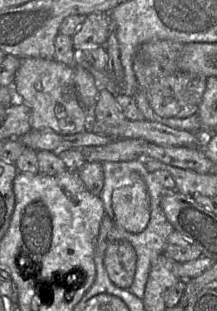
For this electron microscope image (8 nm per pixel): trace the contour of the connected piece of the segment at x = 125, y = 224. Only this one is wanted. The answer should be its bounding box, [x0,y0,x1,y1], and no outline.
[112,172,150,233]

